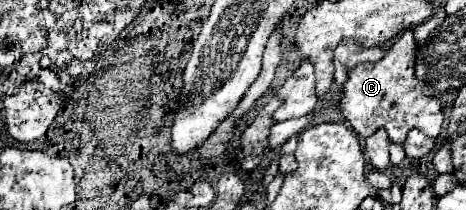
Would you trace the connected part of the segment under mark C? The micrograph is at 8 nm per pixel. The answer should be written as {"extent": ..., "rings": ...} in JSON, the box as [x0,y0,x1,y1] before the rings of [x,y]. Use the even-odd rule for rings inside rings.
{"extent":[338,31,444,145],"rings":[[[412,31],[398,35],[394,45],[386,51],[384,59],[378,63],[358,63],[354,69],[348,71],[348,79],[342,85],[342,99],[338,103],[340,113],[352,125],[352,129],[368,139],[378,129],[386,129],[388,139],[392,143],[404,145],[408,131],[420,129],[430,137],[438,137],[444,123],[444,109],[440,97],[426,89],[426,83],[416,79],[414,75],[416,65],[416,41]]]}

